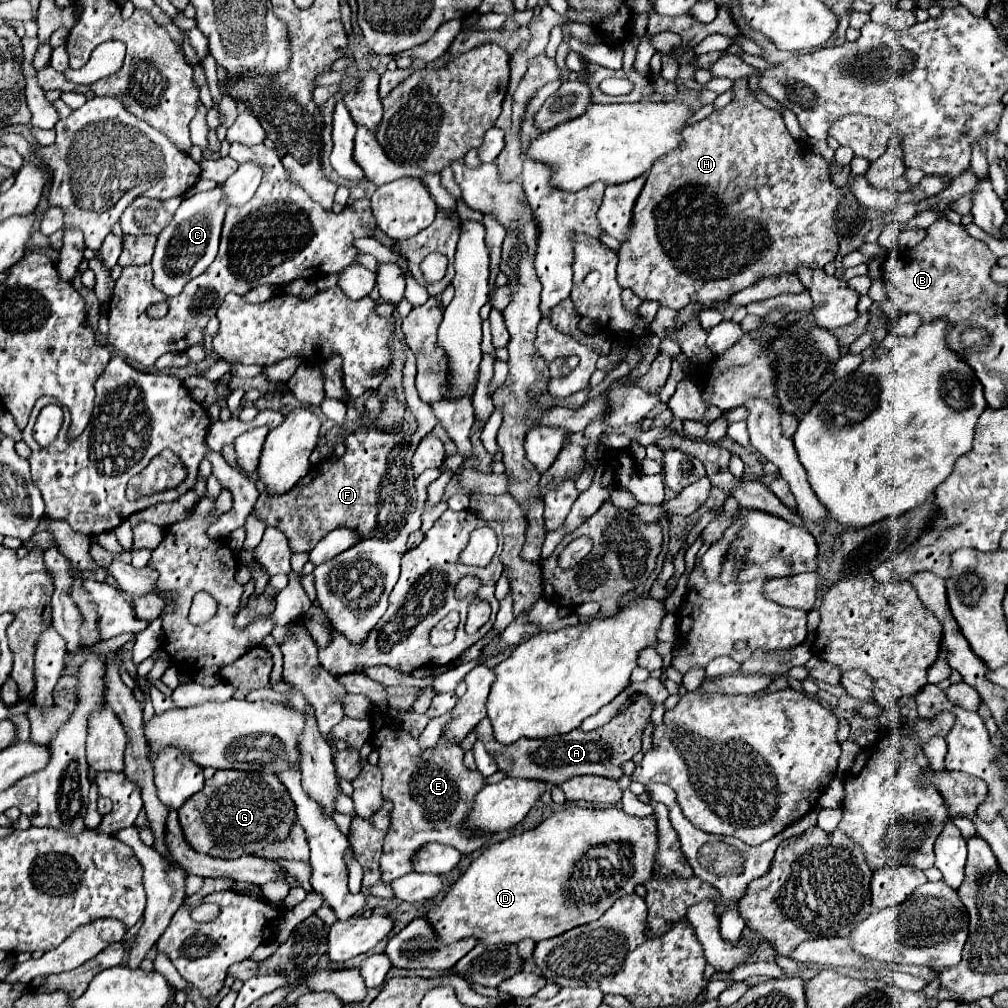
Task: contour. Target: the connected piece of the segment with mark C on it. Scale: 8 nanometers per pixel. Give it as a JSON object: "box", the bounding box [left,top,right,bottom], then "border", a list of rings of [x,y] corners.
{"box":[151,185,227,297],"border":[[[221,185],[211,191],[183,199],[183,203],[173,215],[173,221],[157,235],[151,267],[153,267],[153,285],[159,291],[163,291],[169,297],[181,293],[187,281],[203,273],[209,267],[209,263],[213,263],[219,247],[219,235],[221,235],[225,211],[227,211],[227,203],[221,195]]]}

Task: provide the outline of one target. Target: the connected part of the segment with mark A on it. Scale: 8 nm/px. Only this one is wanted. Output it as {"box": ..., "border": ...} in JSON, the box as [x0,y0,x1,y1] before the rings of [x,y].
{"box":[475,695,651,785],"border":[[[635,695],[627,711],[615,715],[607,725],[597,727],[589,733],[583,733],[581,729],[573,729],[571,733],[565,733],[559,737],[519,739],[517,743],[503,745],[495,741],[493,729],[487,717],[477,723],[475,733],[477,733],[477,739],[483,741],[493,761],[497,763],[499,771],[503,771],[507,777],[523,777],[523,779],[545,781],[551,785],[561,785],[563,781],[575,775],[601,775],[607,779],[619,779],[623,775],[621,765],[633,759],[633,755],[641,751],[641,735],[649,721],[649,715],[651,715],[649,697]]]}

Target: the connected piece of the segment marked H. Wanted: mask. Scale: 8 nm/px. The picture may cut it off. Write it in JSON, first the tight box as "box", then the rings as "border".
{"box":[617,81,841,309],"border":[[[733,81],[733,101],[719,109],[713,111],[709,117],[703,121],[685,127],[683,133],[683,143],[681,149],[673,149],[673,153],[667,153],[665,157],[659,157],[653,167],[649,169],[649,177],[645,181],[645,187],[641,189],[637,197],[637,205],[633,207],[633,229],[629,233],[629,241],[621,243],[619,249],[619,265],[617,265],[617,281],[621,287],[629,287],[639,299],[651,299],[659,301],[661,305],[667,305],[671,309],[683,309],[685,305],[691,303],[701,303],[709,307],[711,303],[725,301],[733,293],[757,283],[759,279],[771,277],[771,275],[781,275],[781,273],[795,273],[797,267],[819,267],[823,269],[829,261],[835,261],[837,255],[837,235],[835,235],[835,211],[839,207],[839,195],[841,191],[831,183],[829,179],[829,163],[811,151],[811,147],[795,141],[785,123],[783,117],[777,109],[769,109],[763,103],[755,99],[751,89],[747,87],[747,81]]]}

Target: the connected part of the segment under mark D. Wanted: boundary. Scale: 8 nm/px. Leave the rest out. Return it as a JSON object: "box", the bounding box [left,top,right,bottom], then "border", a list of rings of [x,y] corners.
{"box":[425,807,657,945],"border":[[[567,807],[559,813],[553,813],[551,817],[547,817],[541,825],[537,825],[535,829],[531,831],[525,831],[525,833],[519,833],[519,835],[511,835],[491,847],[487,847],[471,865],[469,869],[449,887],[445,899],[441,899],[427,915],[425,919],[429,921],[429,925],[433,927],[435,935],[439,941],[445,941],[447,945],[453,943],[453,941],[459,941],[459,939],[465,939],[465,937],[475,937],[477,943],[485,943],[485,945],[495,945],[495,943],[519,943],[523,939],[533,939],[535,943],[537,941],[543,941],[543,939],[551,939],[551,937],[557,937],[573,927],[579,927],[579,925],[585,925],[585,923],[591,923],[591,921],[597,921],[613,903],[615,899],[619,897],[625,897],[625,895],[631,895],[635,891],[635,887],[639,883],[645,883],[653,877],[653,861],[655,861],[655,853],[657,853],[657,821],[655,817],[631,817],[627,813],[623,813],[623,809],[581,809],[581,807]]]}

